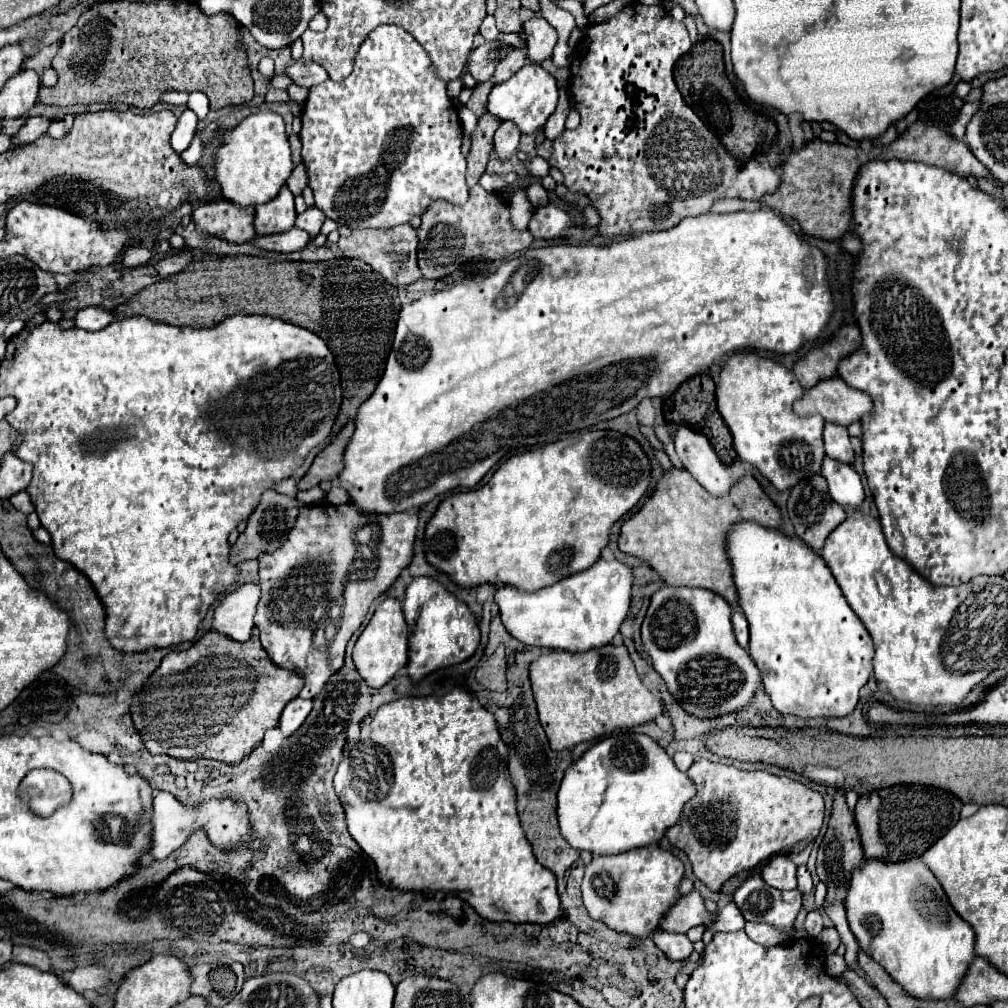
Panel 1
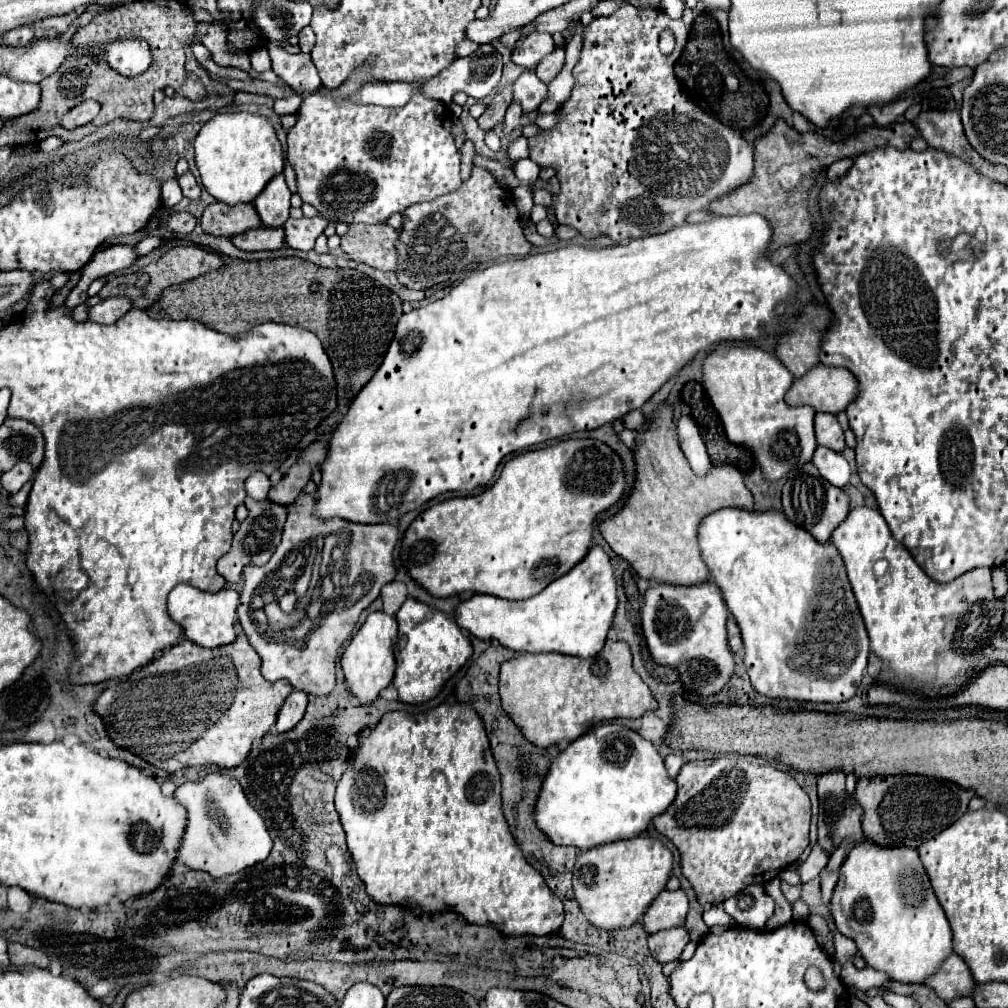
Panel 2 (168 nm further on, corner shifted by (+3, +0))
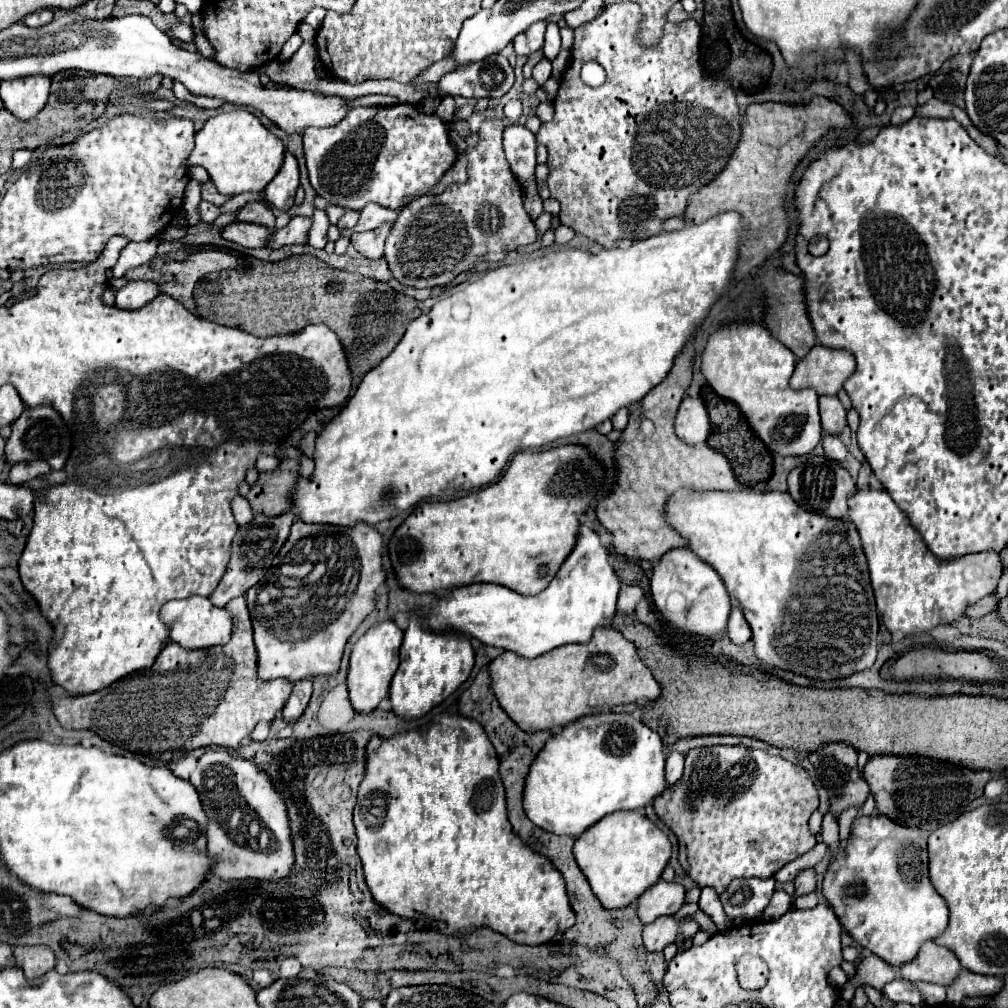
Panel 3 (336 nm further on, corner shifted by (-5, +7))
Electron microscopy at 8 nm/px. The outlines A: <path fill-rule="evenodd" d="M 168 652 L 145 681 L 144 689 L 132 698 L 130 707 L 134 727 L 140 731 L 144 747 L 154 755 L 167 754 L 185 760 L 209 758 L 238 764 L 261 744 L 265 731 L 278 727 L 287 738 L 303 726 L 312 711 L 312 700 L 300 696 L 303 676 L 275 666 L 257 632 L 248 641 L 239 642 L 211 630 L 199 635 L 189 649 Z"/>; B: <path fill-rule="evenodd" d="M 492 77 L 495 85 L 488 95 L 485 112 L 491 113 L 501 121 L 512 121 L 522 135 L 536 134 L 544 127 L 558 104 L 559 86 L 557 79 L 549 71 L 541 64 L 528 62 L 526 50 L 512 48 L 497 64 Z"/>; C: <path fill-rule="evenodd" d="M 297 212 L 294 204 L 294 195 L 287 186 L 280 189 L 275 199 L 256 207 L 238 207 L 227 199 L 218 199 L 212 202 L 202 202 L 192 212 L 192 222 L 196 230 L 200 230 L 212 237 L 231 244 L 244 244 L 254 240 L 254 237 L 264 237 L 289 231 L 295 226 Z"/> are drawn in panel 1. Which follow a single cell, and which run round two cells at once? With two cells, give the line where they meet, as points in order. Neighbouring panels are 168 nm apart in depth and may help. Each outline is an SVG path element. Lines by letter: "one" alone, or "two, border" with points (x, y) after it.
A: two, border (299, 696), (295, 696), (282, 709), (278, 718), (278, 726)
B: two, border (528, 62), (509, 78), (495, 85)
C: two, border (255, 207), (252, 225), (256, 235)

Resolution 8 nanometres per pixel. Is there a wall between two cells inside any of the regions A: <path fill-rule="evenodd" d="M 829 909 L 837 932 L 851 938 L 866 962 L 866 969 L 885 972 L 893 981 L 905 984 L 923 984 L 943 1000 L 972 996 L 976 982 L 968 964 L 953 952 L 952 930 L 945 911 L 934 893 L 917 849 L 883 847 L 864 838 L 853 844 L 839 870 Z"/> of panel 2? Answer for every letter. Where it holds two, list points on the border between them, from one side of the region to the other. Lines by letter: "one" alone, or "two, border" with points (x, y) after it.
A: two, border (953, 952), (942, 961), (923, 983)

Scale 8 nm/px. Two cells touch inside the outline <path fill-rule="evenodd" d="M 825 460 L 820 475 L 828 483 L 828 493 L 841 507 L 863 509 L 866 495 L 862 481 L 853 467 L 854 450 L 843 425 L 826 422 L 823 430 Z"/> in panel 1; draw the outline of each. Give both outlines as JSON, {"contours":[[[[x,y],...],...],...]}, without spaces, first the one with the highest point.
{"contours":[[[[826,422],[823,430],[823,441],[826,456],[853,466],[854,450],[851,447],[850,436],[843,425]]],[[[825,456],[820,475],[828,483],[828,493],[841,507],[863,509],[866,495],[862,481],[852,465]]]]}

